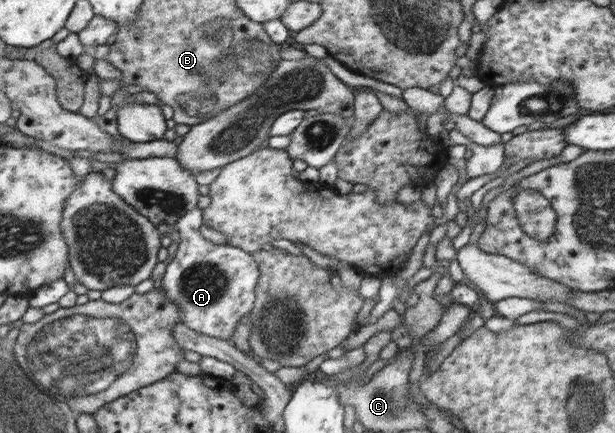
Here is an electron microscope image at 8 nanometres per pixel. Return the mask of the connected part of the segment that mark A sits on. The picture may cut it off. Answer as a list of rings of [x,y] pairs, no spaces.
[[[193,209],[176,223],[180,240],[174,257],[167,263],[161,288],[183,311],[184,325],[197,333],[227,340],[239,319],[253,309],[258,287],[259,267],[254,257],[239,246],[219,244],[203,237],[199,226],[204,223],[204,209]]]

